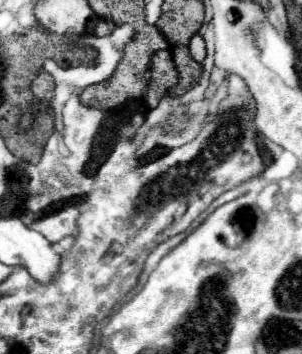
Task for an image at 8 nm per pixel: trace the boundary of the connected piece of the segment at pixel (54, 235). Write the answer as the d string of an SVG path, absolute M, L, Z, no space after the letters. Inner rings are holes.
M69 206L59 212L53 212L49 216L37 218L31 226L35 226L35 230L39 230L49 242L59 242L65 236L79 234L77 220L79 220L79 210L75 206Z

